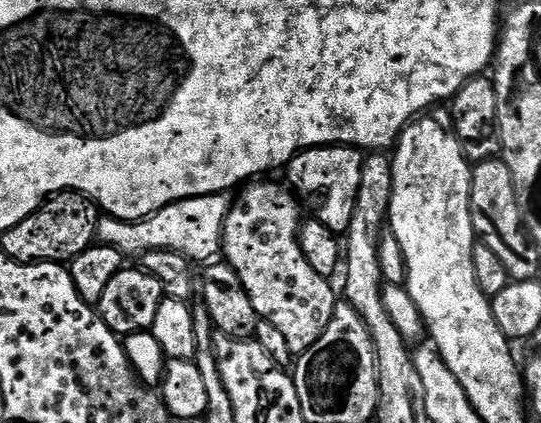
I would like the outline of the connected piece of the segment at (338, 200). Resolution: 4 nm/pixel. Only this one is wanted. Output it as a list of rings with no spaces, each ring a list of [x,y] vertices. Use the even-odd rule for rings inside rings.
[[[318,145],[312,149],[301,150],[285,166],[286,184],[298,190],[304,198],[327,193],[327,198],[319,205],[317,220],[331,228],[339,237],[346,234],[349,223],[352,222],[351,206],[354,205],[357,191],[361,187],[364,156],[364,150],[354,149],[351,145]]]

